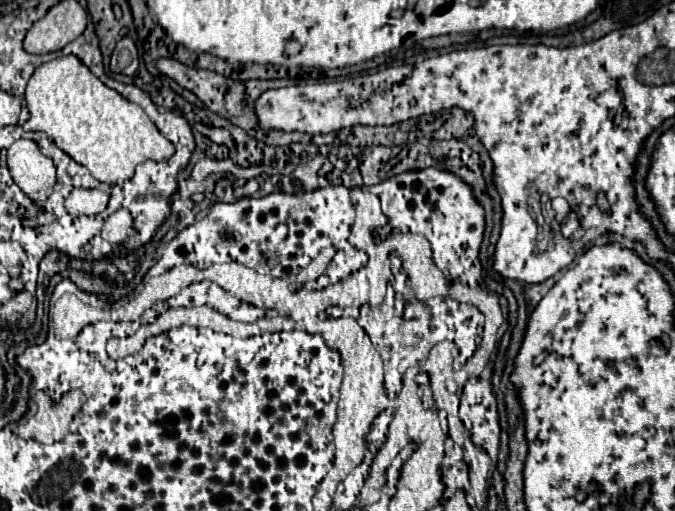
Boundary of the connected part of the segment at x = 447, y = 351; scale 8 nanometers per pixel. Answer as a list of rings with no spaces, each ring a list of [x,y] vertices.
[[[439,342],[427,362],[421,366],[421,370],[429,372],[431,374],[431,386],[433,386],[433,392],[439,396],[441,390],[443,390],[443,384],[447,380],[453,378],[453,360],[459,356],[459,348],[453,344],[453,342]]]

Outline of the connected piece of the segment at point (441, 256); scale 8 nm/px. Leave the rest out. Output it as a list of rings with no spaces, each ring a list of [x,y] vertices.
[[[425,168],[425,170],[411,170],[397,176],[391,176],[379,184],[362,187],[381,198],[383,212],[389,218],[389,224],[377,230],[379,236],[387,232],[419,232],[427,236],[433,248],[433,260],[439,270],[445,272],[449,278],[459,278],[467,286],[481,286],[481,262],[479,262],[479,248],[483,242],[485,232],[485,210],[473,196],[473,188],[447,170]]]

